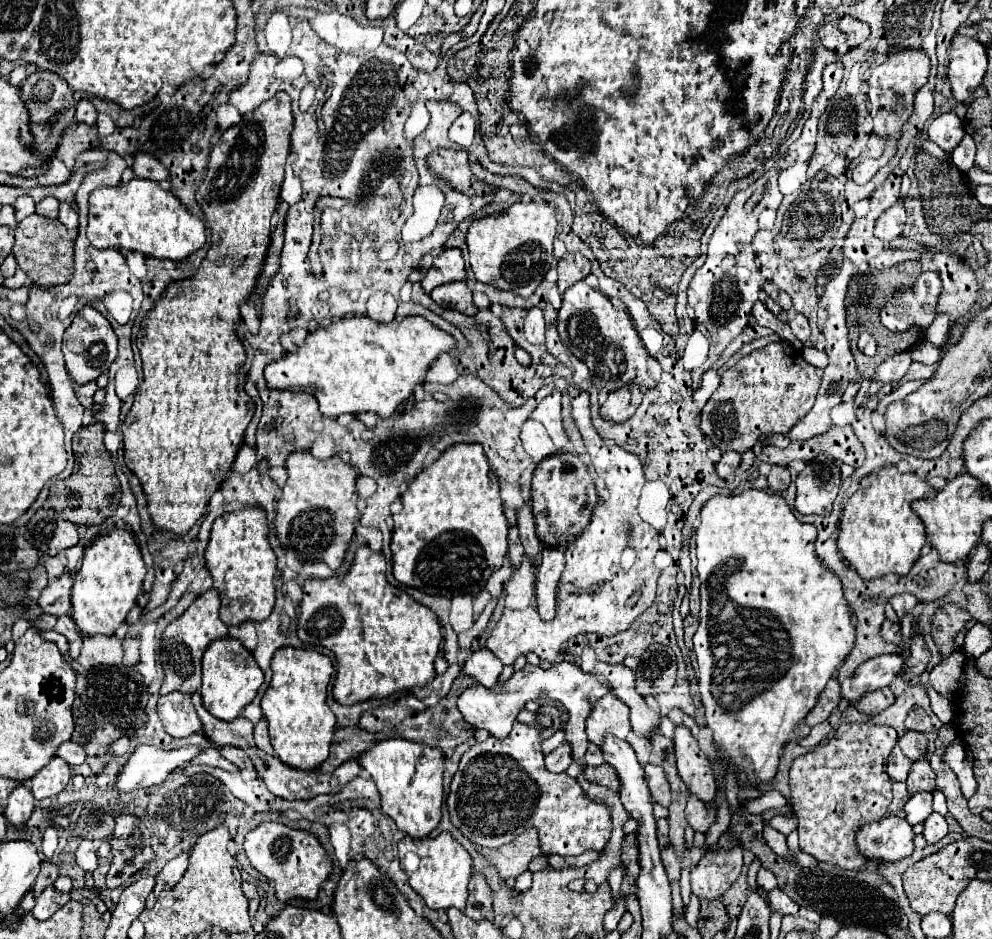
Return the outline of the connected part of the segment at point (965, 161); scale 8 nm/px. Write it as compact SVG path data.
M970 134L964 136L964 140L958 144L958 148L950 154L952 162L958 166L960 172L968 172L972 166L974 166L974 156L976 156L976 146L974 146L974 140Z

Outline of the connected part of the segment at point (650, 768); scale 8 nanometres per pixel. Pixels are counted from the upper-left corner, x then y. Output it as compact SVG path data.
M648 764L648 766L644 766L644 772L646 772L646 782L650 786L654 802L658 802L662 806L670 806L670 784L668 784L662 768L656 764Z

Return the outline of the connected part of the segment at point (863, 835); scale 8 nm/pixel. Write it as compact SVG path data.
M884 816L874 822L864 822L856 830L858 852L868 860L898 862L912 854L912 838L912 826L896 816Z

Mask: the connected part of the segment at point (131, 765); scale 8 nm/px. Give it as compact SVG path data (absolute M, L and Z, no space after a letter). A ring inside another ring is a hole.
M138 746L116 780L118 792L132 792L162 784L170 772L184 768L202 752L202 746L184 746L164 750L156 746Z

